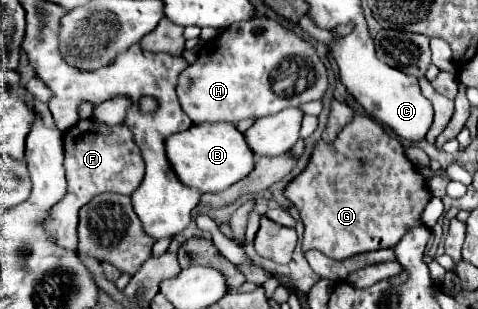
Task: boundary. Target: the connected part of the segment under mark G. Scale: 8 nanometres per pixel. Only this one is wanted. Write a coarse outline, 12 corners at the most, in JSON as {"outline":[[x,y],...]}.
{"outline":[[356,111],[284,187],[304,251],[392,249],[432,193]]}

